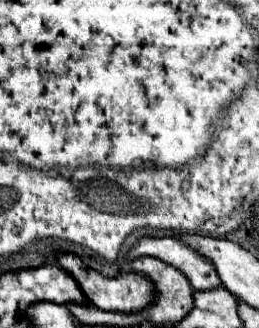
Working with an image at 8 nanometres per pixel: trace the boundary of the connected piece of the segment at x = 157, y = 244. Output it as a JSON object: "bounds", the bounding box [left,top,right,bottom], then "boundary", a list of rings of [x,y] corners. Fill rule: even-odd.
{"bounds":[126,237,220,289],"boundary":[[[144,237],[126,253],[126,261],[136,259],[138,255],[140,257],[150,255],[176,267],[186,275],[186,279],[194,289],[220,287],[220,279],[214,271],[214,265],[174,237],[158,237],[158,239]]]}

